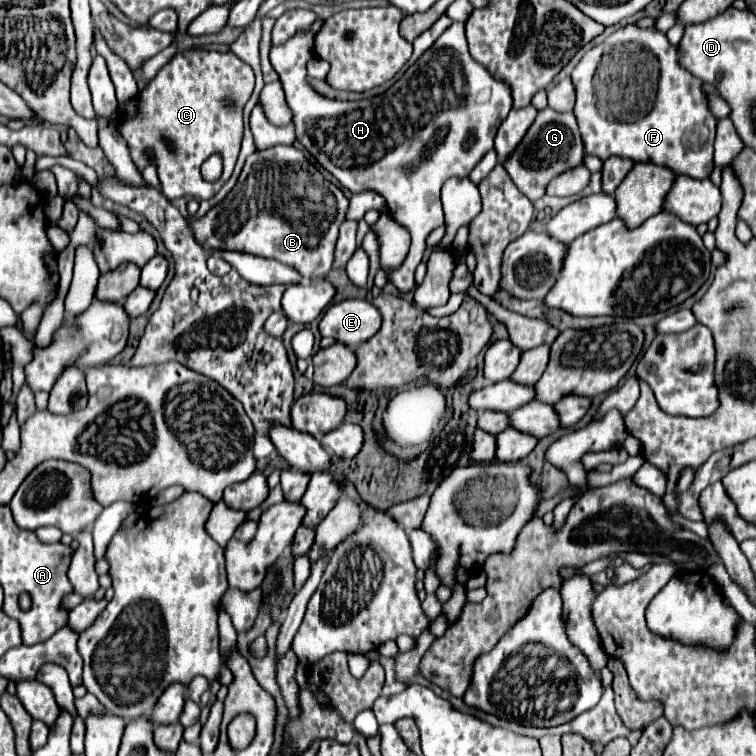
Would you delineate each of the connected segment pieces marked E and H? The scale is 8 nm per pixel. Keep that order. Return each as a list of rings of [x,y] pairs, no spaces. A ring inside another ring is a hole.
[[[343,300],[331,304],[319,322],[319,334],[323,338],[335,338],[347,348],[357,348],[377,332],[381,316],[377,308],[367,300]]]
[[[317,20],[309,32],[295,34],[285,44],[272,45],[269,58],[274,70],[279,74],[283,90],[285,90],[287,106],[293,112],[297,142],[305,150],[309,150],[309,154],[327,172],[331,172],[341,182],[341,186],[345,186],[353,194],[361,190],[375,190],[383,194],[383,198],[389,204],[393,220],[405,230],[409,230],[411,246],[403,264],[397,268],[383,270],[387,276],[387,282],[391,282],[399,292],[405,294],[415,288],[413,272],[423,258],[425,238],[431,234],[431,230],[443,224],[443,210],[441,210],[441,198],[439,198],[441,186],[449,178],[469,176],[469,172],[477,166],[477,162],[485,156],[485,152],[493,148],[495,132],[501,120],[505,120],[505,116],[511,110],[511,92],[507,84],[491,80],[489,72],[481,64],[473,62],[467,50],[465,24],[453,22],[439,36],[439,40],[385,94],[379,94],[371,100],[361,100],[361,102],[337,102],[337,100],[323,98],[321,94],[311,90],[311,86],[305,82],[307,60],[313,56],[313,36],[317,28],[321,28],[321,24],[323,20]],[[415,120],[429,120],[429,122],[421,128],[415,128]]]

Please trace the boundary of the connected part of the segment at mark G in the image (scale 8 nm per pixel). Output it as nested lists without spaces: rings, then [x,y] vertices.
[[[545,108],[537,114],[533,126],[529,128],[525,140],[519,144],[517,152],[505,160],[505,168],[509,176],[513,178],[515,186],[531,200],[539,200],[545,194],[545,188],[549,180],[571,166],[579,166],[583,160],[583,142],[577,128],[577,118],[573,112],[555,112],[551,108]]]

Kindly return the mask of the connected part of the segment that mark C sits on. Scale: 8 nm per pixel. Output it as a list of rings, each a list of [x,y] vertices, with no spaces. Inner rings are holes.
[[[185,50],[177,52],[157,74],[147,82],[143,90],[137,94],[137,112],[131,118],[117,122],[117,132],[127,140],[131,158],[141,172],[147,166],[147,158],[143,156],[145,148],[153,148],[159,180],[167,200],[175,200],[181,196],[193,196],[197,200],[211,198],[231,176],[233,166],[239,156],[239,144],[243,138],[243,106],[249,100],[255,86],[253,70],[243,61],[239,60],[233,52],[209,52],[209,50]],[[231,100],[233,106],[225,102]],[[215,152],[225,154],[225,168],[221,178],[215,184],[209,184],[201,178],[201,164]]]

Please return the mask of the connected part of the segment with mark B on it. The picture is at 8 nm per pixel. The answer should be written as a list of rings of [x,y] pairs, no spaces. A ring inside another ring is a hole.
[[[277,146],[265,152],[255,152],[247,158],[243,172],[235,184],[235,188],[213,206],[205,216],[189,220],[189,228],[197,240],[197,244],[215,248],[217,252],[235,250],[249,252],[261,258],[273,258],[281,264],[295,268],[303,278],[325,278],[333,266],[333,248],[337,240],[337,232],[341,222],[345,220],[349,200],[327,176],[315,168],[303,152],[293,146]]]

